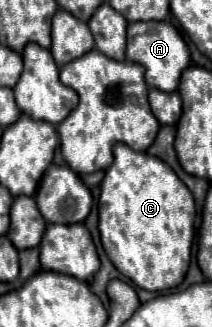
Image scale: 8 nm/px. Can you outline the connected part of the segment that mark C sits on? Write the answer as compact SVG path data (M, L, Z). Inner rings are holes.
M115 145L113 155L115 161L105 173L105 179L101 183L99 203L97 203L103 249L113 261L113 265L137 287L147 291L173 289L185 279L191 259L193 219L195 219L193 195L187 189L187 185L175 175L175 171L159 157L133 151L129 149L129 145Z

